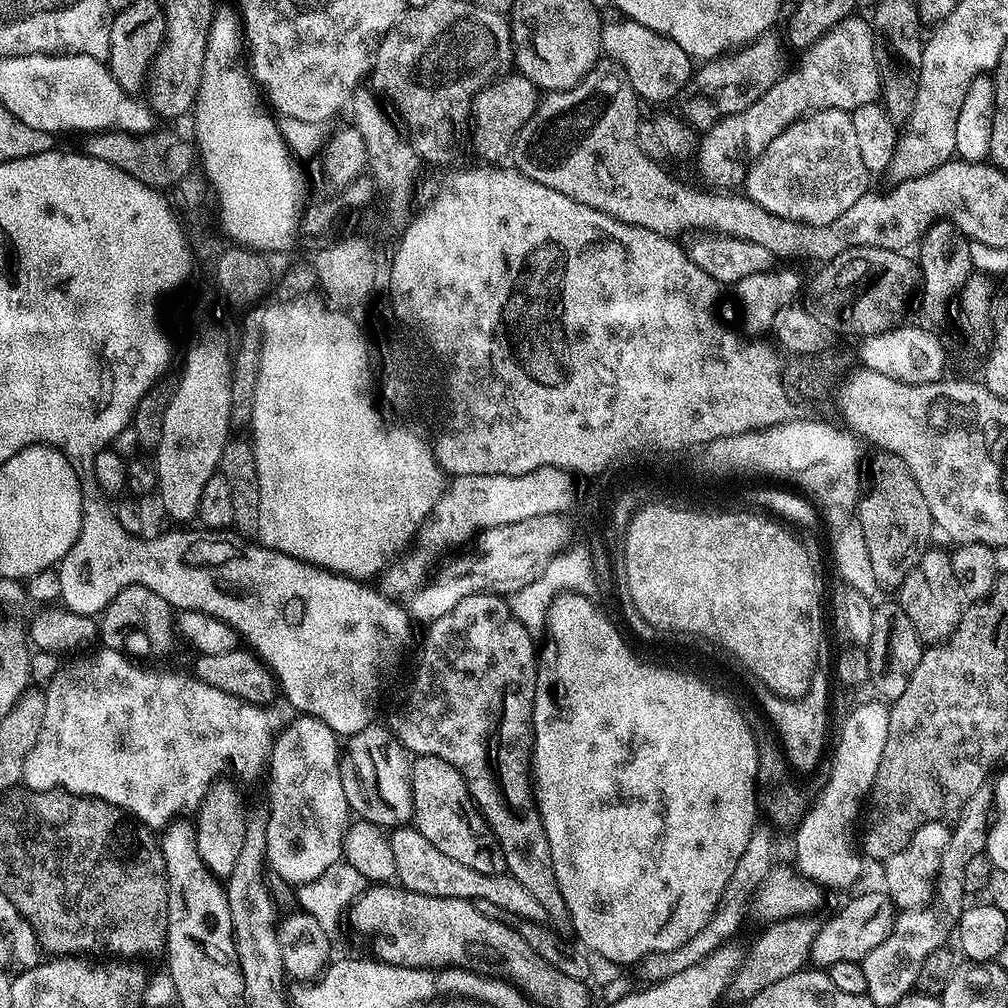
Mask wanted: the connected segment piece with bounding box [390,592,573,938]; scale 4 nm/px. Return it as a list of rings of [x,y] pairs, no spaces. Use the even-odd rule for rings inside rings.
[[[479,592],[473,596],[464,596],[450,614],[442,618],[433,620],[427,625],[424,636],[424,645],[420,648],[420,661],[416,664],[416,677],[412,680],[412,689],[408,692],[408,701],[404,704],[404,713],[390,724],[396,737],[404,745],[409,753],[416,756],[437,756],[442,758],[450,766],[454,766],[462,774],[466,782],[468,792],[472,795],[472,801],[476,803],[480,813],[484,815],[484,820],[490,826],[490,830],[496,836],[496,841],[500,843],[500,849],[504,855],[504,867],[507,875],[513,876],[526,890],[530,890],[530,895],[546,910],[551,927],[559,936],[568,938],[573,935],[572,920],[566,910],[566,902],[562,898],[562,890],[558,890],[558,882],[554,878],[552,869],[552,859],[550,858],[550,842],[546,838],[546,830],[542,826],[540,812],[536,809],[536,797],[534,795],[534,781],[530,775],[532,766],[532,703],[536,697],[536,673],[538,671],[538,650],[532,646],[531,633],[518,622],[513,615],[509,603],[500,594],[490,592]]]

